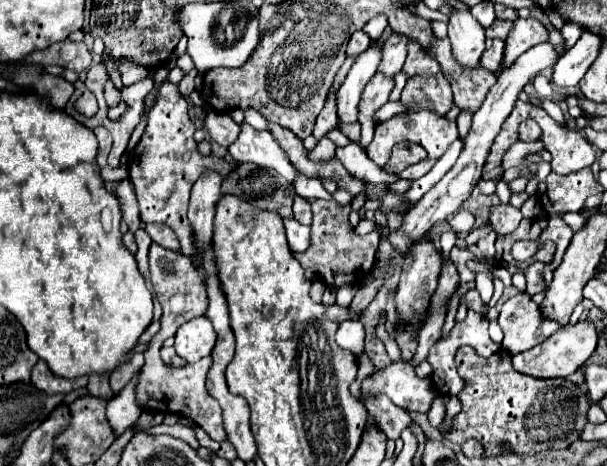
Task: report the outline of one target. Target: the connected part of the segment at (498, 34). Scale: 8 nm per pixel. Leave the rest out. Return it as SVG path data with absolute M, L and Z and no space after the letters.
M494 20L494 24L490 28L486 28L486 36L504 40L510 30L512 30L512 22L508 22L508 20Z

